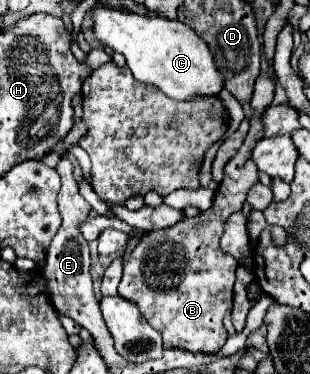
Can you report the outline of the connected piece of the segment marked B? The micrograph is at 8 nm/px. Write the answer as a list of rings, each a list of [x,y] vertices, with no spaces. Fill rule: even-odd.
[[[260,73],[254,85],[252,95],[252,119],[250,119],[250,131],[244,139],[242,149],[226,163],[224,167],[224,179],[216,189],[214,203],[208,211],[202,211],[196,219],[184,219],[168,229],[152,231],[142,237],[142,241],[136,245],[134,253],[124,261],[124,275],[118,285],[120,297],[136,303],[144,317],[152,323],[154,329],[162,333],[164,349],[186,349],[192,353],[214,353],[226,343],[226,329],[224,329],[224,317],[232,313],[232,285],[234,285],[234,271],[238,267],[238,261],[230,255],[218,249],[212,243],[220,243],[220,237],[224,233],[224,225],[232,213],[242,211],[242,205],[248,197],[248,191],[252,185],[258,183],[258,169],[250,159],[252,145],[264,137],[262,125],[260,125],[260,113],[268,109],[274,97],[274,81],[268,73]],[[154,243],[174,243],[170,249],[166,249],[162,255],[154,261]]]

